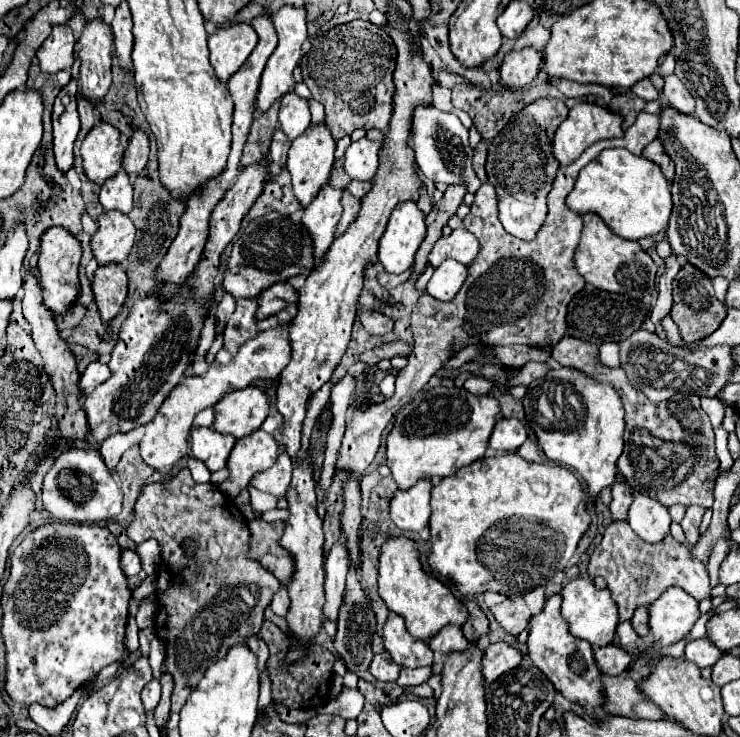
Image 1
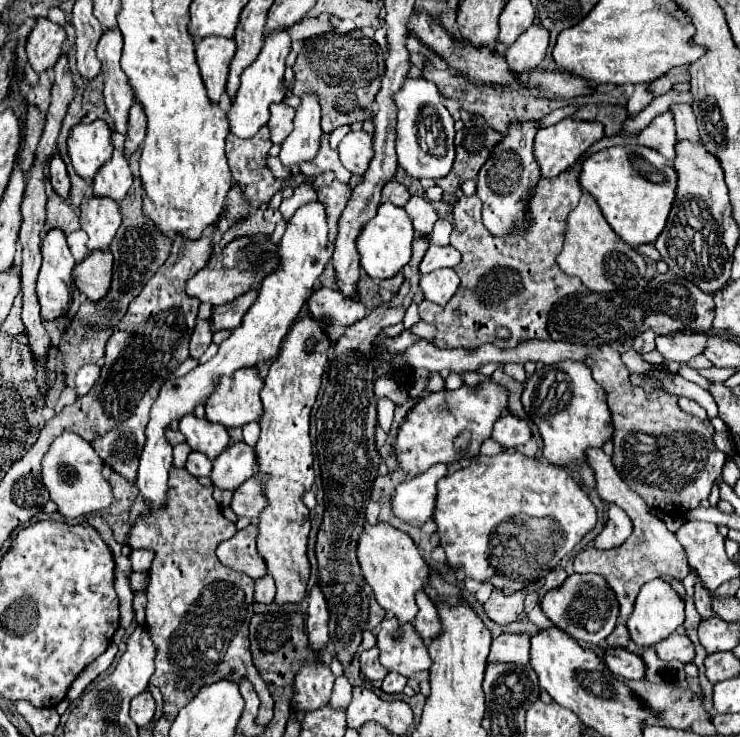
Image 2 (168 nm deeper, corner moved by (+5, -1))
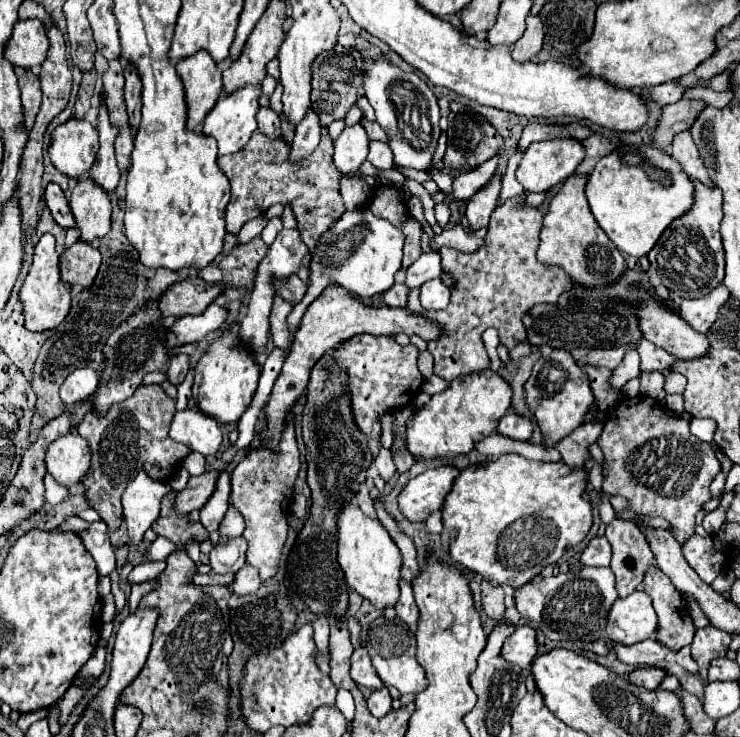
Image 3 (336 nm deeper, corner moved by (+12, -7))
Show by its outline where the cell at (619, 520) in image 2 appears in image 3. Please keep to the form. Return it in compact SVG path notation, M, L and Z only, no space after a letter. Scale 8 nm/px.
M594 537L580 555L584 567L608 567L610 565L610 543L606 537Z

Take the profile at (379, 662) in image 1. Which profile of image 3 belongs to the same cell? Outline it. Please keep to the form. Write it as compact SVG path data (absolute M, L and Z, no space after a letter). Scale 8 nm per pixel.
M366 647L354 649L350 675L362 687L368 687L368 689L380 689L380 687L384 687L384 683L380 681L380 677L376 675L376 671L374 671L374 667L370 663L370 655L368 655Z

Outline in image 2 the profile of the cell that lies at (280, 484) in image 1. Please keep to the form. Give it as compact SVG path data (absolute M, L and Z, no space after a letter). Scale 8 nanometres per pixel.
M259 477L247 479L237 491L233 491L231 509L237 513L237 517L255 519L263 505L267 505L267 497L263 497L263 481L259 481Z

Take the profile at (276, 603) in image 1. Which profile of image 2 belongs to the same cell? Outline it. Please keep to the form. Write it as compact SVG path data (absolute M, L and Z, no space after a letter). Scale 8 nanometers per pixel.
M269 575L257 579L257 583L255 583L255 601L257 603L273 603L275 601L275 581Z

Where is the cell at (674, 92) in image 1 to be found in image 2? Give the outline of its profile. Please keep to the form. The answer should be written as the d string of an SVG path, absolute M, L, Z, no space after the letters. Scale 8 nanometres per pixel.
M675 103L669 109L675 117L675 125L677 125L677 139L689 139L689 141L699 141L699 131L697 131L697 123L695 123L695 113L691 109L691 105L687 103Z

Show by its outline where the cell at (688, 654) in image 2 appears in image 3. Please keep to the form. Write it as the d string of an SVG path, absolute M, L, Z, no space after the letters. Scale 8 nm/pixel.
M656 639L640 641L636 645L612 643L612 651L616 653L618 661L634 665L634 667L656 667L674 655L674 651L660 645Z

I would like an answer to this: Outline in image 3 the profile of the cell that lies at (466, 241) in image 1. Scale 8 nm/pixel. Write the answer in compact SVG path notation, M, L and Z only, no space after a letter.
M430 251L430 253L422 253L408 269L406 269L406 285L412 287L420 287L422 283L440 277L442 271L442 263L440 263L440 255Z

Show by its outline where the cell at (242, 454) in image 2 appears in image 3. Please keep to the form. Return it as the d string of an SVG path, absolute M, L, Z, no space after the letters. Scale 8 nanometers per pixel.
M206 471L198 477L190 477L186 489L176 493L174 497L174 511L180 515L188 515L196 509L202 509L202 505L214 493L216 479L218 479L218 471Z

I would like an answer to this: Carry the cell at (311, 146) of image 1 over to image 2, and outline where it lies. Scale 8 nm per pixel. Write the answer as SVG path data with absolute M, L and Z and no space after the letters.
M313 93L301 97L301 107L297 107L295 129L281 143L279 159L285 167L293 169L301 163L311 163L321 149L321 113L319 101Z

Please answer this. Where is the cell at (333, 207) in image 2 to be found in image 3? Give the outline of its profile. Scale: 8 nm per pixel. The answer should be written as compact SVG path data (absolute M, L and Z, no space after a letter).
M322 125L320 145L310 157L298 163L290 163L290 143L286 143L284 139L268 139L258 129L252 133L252 139L242 151L218 157L218 167L232 185L232 197L226 205L226 231L238 235L248 219L266 213L268 207L278 203L290 205L298 219L298 231L302 241L308 249L314 249L318 237L346 211L340 197L342 175L332 163L332 151L332 137Z

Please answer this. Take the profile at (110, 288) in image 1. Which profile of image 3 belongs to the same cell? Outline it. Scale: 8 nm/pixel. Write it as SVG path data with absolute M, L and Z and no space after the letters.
M76 241L74 245L66 247L60 255L60 275L66 283L80 285L86 289L92 285L100 261L102 257L98 249L94 249L90 243Z

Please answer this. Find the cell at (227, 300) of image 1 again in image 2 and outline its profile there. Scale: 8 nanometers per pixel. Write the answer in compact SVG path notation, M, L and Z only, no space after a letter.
M199 319L197 327L193 331L193 337L191 337L191 357L199 359L205 353L205 349L211 345L211 339L213 339L211 321Z

